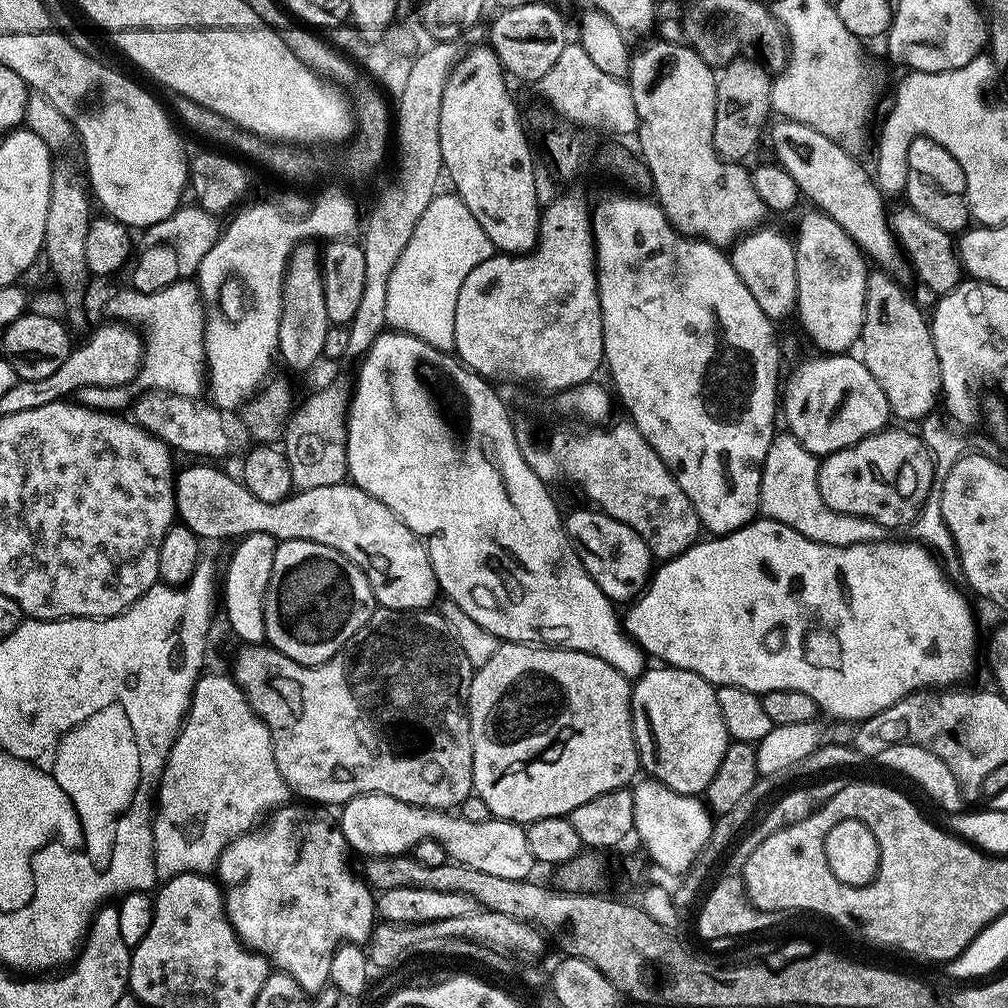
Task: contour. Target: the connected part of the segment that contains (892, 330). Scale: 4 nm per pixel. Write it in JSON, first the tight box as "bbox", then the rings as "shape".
{"bbox":[862,270,942,420],"shape":[[[876,270],[870,276],[870,296],[873,301],[880,300],[880,316],[873,315],[866,325],[862,359],[878,386],[882,386],[891,415],[904,420],[920,420],[930,415],[936,406],[938,408],[942,400],[939,360],[929,328],[930,320],[894,281],[883,275],[887,276]]]}

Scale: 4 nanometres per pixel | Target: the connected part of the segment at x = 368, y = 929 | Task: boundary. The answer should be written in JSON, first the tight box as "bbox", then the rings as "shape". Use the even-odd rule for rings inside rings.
{"bbox":[214,802,378,994],"shape":[[[304,802],[299,803],[300,804],[289,803],[287,806],[277,807],[275,811],[271,813],[270,819],[272,819],[272,821],[270,821],[269,824],[261,823],[255,830],[242,832],[240,835],[234,837],[222,850],[220,860],[217,862],[214,872],[224,889],[224,904],[228,910],[228,920],[231,921],[233,928],[235,928],[237,936],[239,936],[249,948],[253,950],[263,950],[266,953],[267,959],[271,961],[279,971],[289,972],[289,974],[301,984],[305,992],[315,994],[324,989],[329,983],[331,958],[336,947],[344,941],[367,941],[368,937],[372,935],[372,929],[375,928],[378,923],[378,913],[376,911],[376,896],[374,895],[373,889],[369,887],[357,873],[356,877],[355,874],[348,869],[350,849],[340,829],[337,813],[335,811],[327,812],[327,810],[324,809],[327,807],[324,806],[309,806]]]}

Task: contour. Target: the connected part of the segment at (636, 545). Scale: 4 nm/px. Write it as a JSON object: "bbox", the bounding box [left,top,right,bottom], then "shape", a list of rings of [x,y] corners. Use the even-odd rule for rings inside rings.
{"bbox":[566,510,654,601],"shape":[[[603,510],[592,511],[572,512],[566,516],[566,531],[575,540],[582,566],[586,566],[586,574],[594,578],[598,590],[602,590],[602,594],[606,594],[609,600],[635,601],[649,587],[654,572],[652,551],[630,526],[618,522]]]}

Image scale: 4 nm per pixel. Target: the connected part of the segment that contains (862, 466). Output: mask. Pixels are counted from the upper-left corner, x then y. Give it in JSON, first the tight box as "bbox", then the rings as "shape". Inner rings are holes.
{"bbox":[818,426,938,530],"shape":[[[885,426],[879,432],[873,432],[871,436],[862,438],[857,444],[831,452],[819,461],[818,490],[826,506],[830,506],[830,510],[840,512],[844,516],[863,516],[864,519],[873,520],[876,525],[885,530],[900,528],[903,524],[915,525],[917,516],[932,496],[930,495],[932,483],[935,480],[937,483],[938,464],[923,435],[915,436],[904,428],[892,427]]]}

